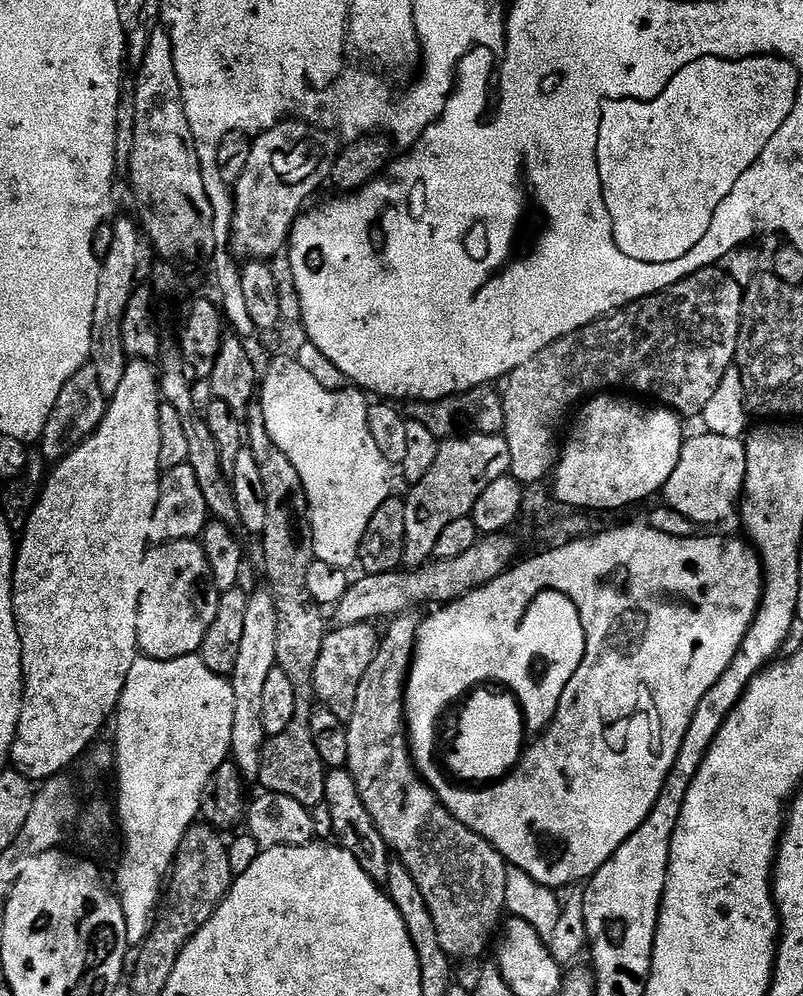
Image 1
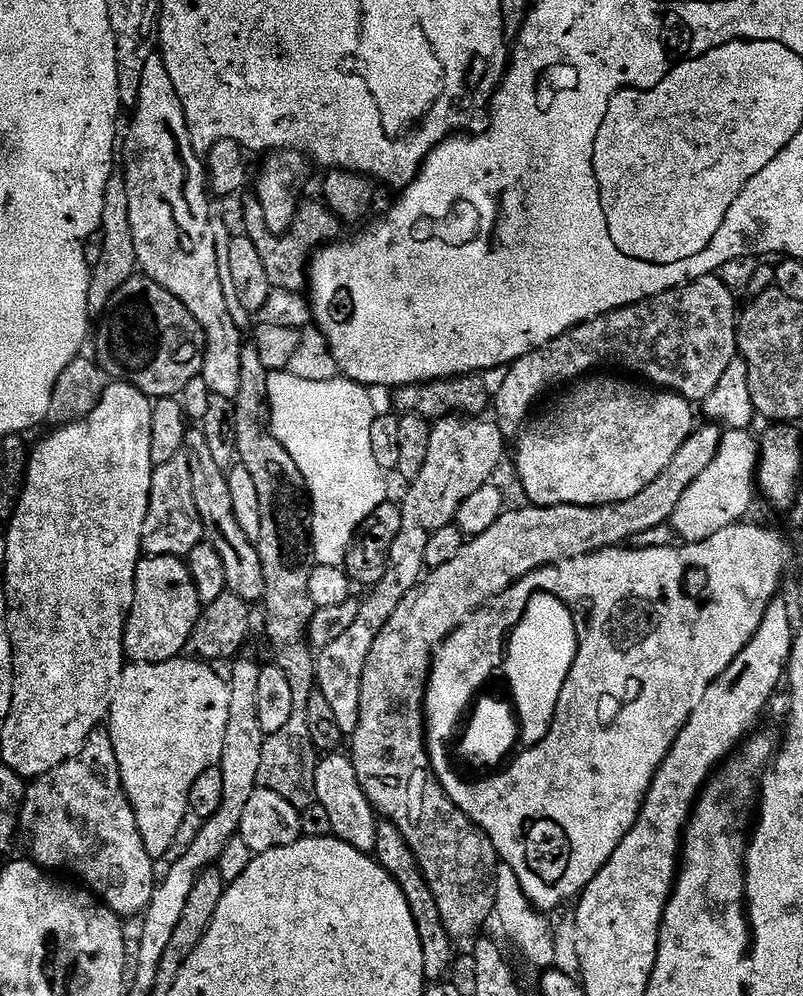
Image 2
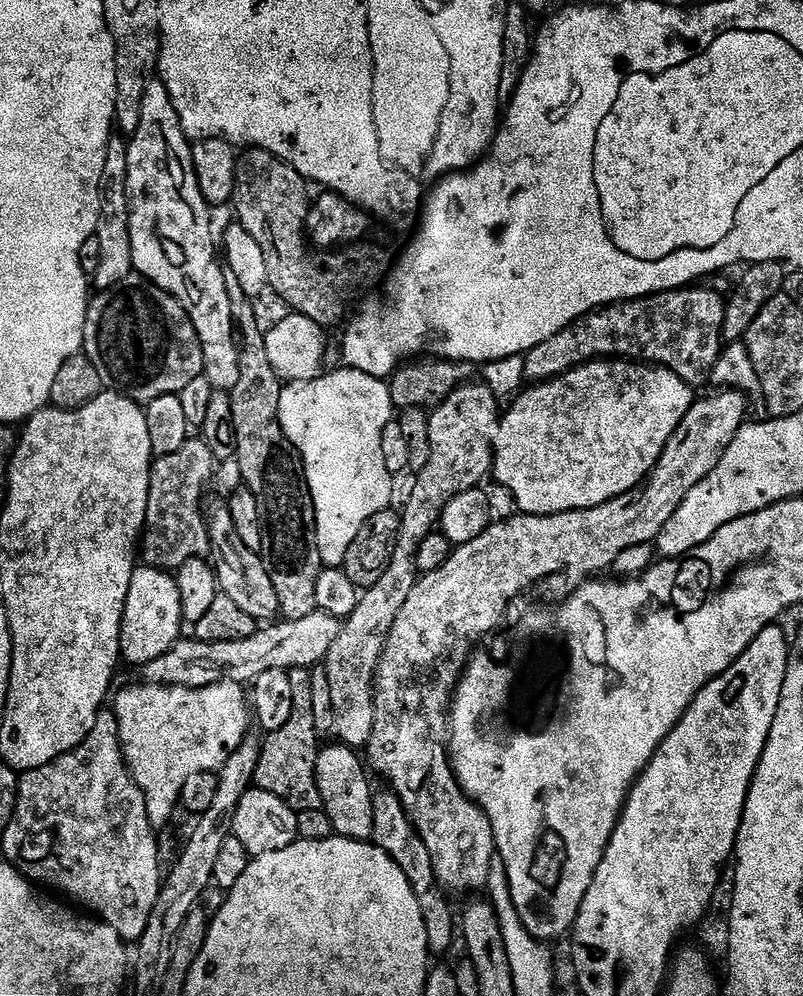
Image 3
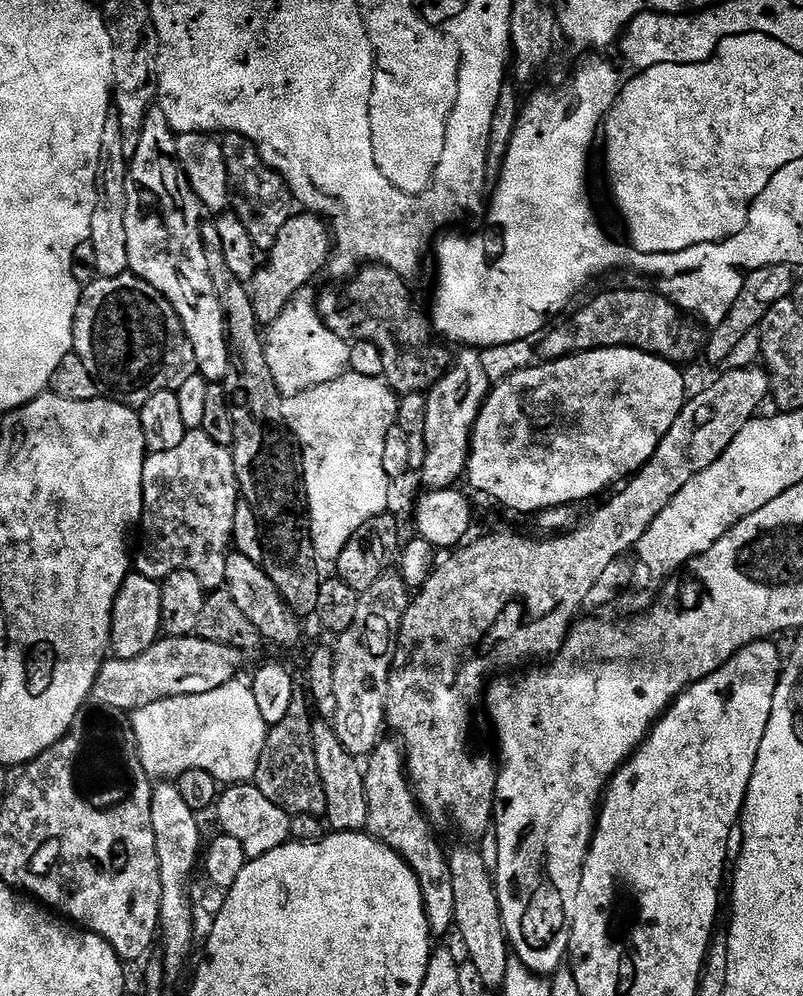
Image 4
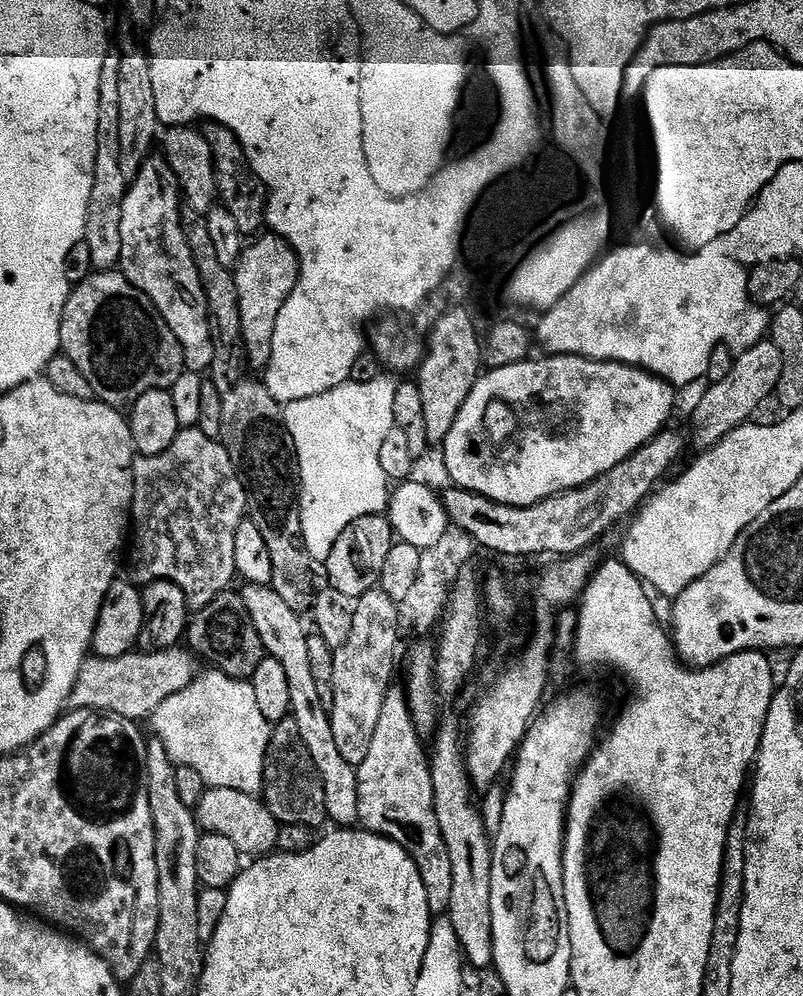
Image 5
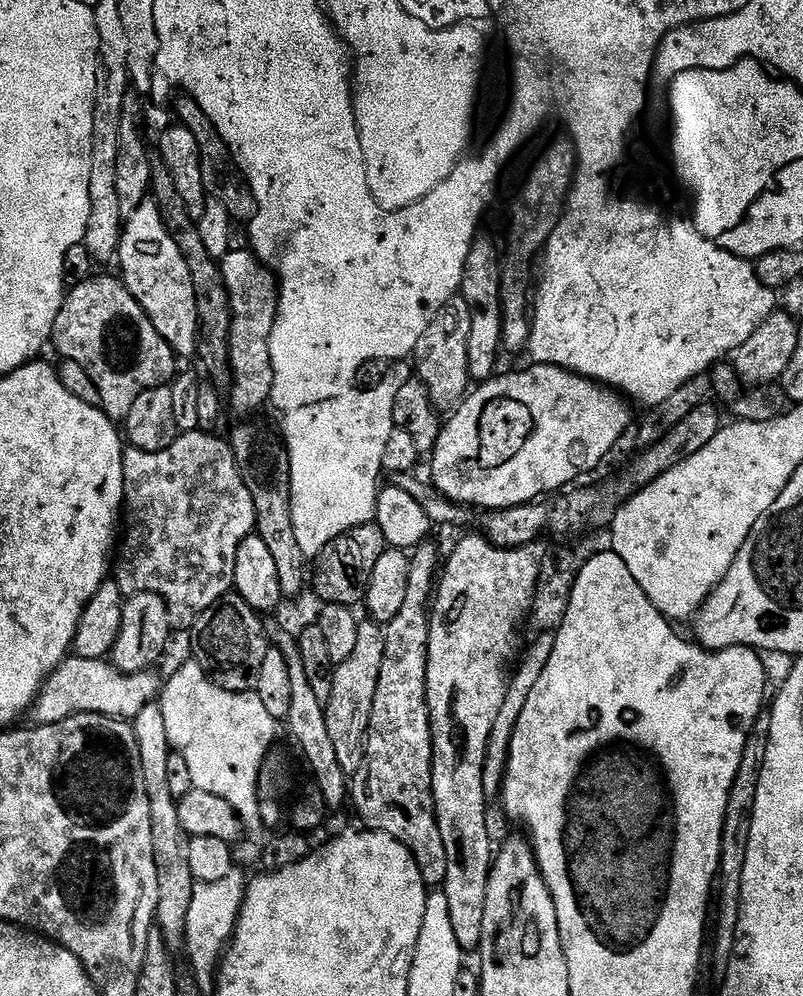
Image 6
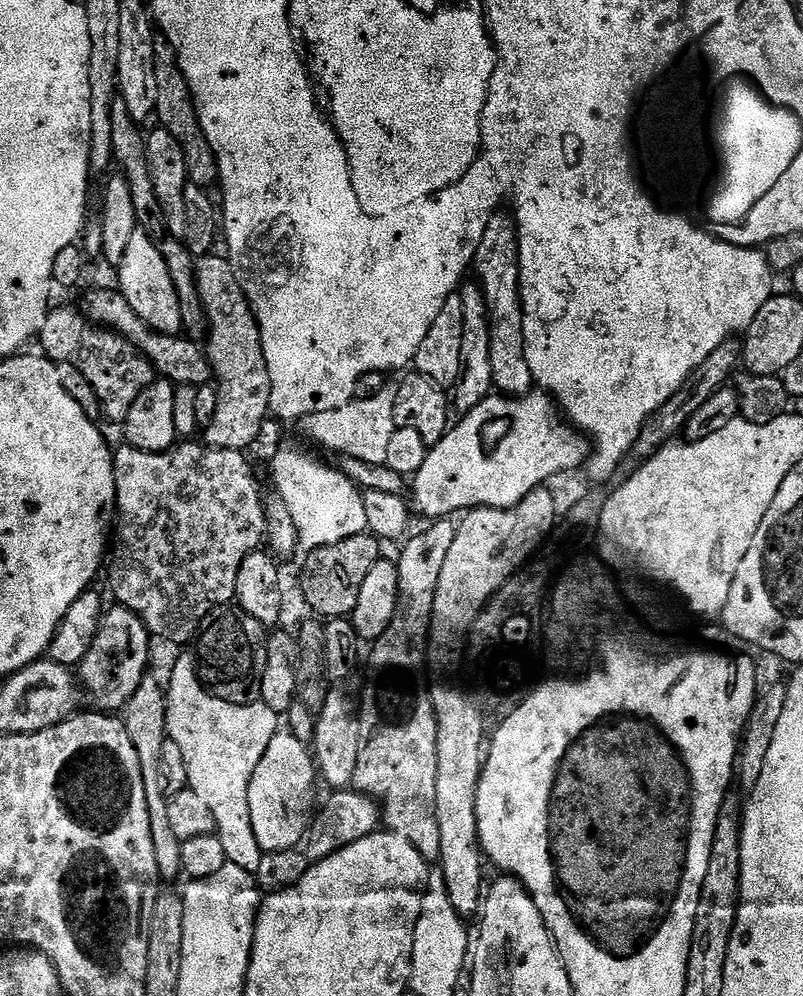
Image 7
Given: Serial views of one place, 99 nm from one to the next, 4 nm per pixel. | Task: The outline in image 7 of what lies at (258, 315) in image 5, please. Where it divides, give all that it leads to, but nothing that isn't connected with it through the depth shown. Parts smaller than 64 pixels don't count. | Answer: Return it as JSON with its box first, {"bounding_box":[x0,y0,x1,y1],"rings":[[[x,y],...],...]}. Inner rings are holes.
{"bounding_box":[196,254,272,452],"rings":[[[204,254],[196,260],[196,289],[208,316],[208,363],[212,365],[215,379],[220,379],[219,404],[213,422],[203,429],[202,440],[209,448],[229,448],[239,452],[248,450],[259,438],[264,419],[269,419],[272,387],[256,316],[240,289],[232,261],[216,255]]]}

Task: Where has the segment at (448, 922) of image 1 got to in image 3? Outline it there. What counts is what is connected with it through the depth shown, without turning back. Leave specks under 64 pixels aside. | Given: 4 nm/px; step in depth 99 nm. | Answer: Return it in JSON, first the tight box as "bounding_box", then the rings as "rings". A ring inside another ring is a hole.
{"bounding_box":[366,390,746,894],"rings":[[[720,390],[715,394],[717,396],[708,396],[705,400],[697,399],[693,402],[686,414],[686,418],[682,418],[678,430],[674,430],[670,442],[666,442],[666,450],[661,454],[660,461],[652,468],[648,478],[643,480],[637,488],[622,494],[618,498],[614,498],[610,502],[602,502],[602,506],[594,506],[593,508],[579,508],[578,510],[559,512],[549,516],[515,514],[516,516],[510,517],[509,520],[497,519],[489,524],[482,534],[478,534],[478,538],[474,538],[474,542],[466,542],[465,544],[453,547],[450,558],[446,558],[446,562],[442,562],[442,566],[438,566],[438,570],[423,573],[417,579],[414,590],[410,590],[410,595],[406,597],[406,603],[402,605],[402,610],[398,610],[398,618],[394,618],[394,626],[390,630],[388,641],[384,644],[384,649],[382,650],[382,658],[376,667],[376,683],[372,690],[374,730],[366,749],[366,764],[373,773],[375,773],[374,771],[381,772],[388,779],[387,787],[395,792],[396,797],[402,802],[404,809],[408,811],[410,822],[418,830],[422,842],[426,842],[426,850],[430,850],[430,862],[434,862],[434,874],[438,878],[438,882],[444,887],[445,892],[455,894],[455,892],[468,892],[471,888],[487,889],[492,861],[497,859],[498,856],[494,830],[490,826],[490,818],[480,809],[478,804],[474,803],[466,795],[459,781],[456,780],[456,771],[452,768],[452,761],[450,759],[450,709],[454,701],[457,685],[460,683],[460,678],[464,674],[464,669],[468,667],[469,660],[474,655],[472,647],[483,636],[490,635],[499,626],[500,619],[508,612],[508,603],[515,596],[522,595],[531,584],[536,584],[539,580],[548,580],[551,576],[561,576],[568,590],[575,589],[589,578],[599,577],[603,573],[600,571],[603,568],[610,567],[627,548],[636,548],[639,544],[651,545],[655,541],[657,534],[662,530],[662,526],[666,526],[666,522],[670,522],[674,510],[678,510],[678,506],[682,506],[686,494],[690,494],[690,490],[694,490],[694,486],[698,486],[698,482],[702,482],[702,478],[706,478],[710,474],[710,470],[714,470],[714,466],[718,466],[718,462],[722,462],[722,454],[726,454],[730,442],[734,442],[734,434],[738,434],[738,430],[746,422],[746,416],[744,416],[746,397],[743,392]]]}

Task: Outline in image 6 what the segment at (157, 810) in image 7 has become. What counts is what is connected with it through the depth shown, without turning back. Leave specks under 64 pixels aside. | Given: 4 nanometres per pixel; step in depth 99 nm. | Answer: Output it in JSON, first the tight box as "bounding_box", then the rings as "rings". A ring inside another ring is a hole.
{"bounding_box":[130,703,196,950],"rings":[[[159,703],[142,706],[130,722],[130,736],[136,739],[136,752],[140,755],[140,772],[144,775],[142,787],[150,798],[150,834],[154,842],[154,866],[158,866],[158,906],[156,907],[155,927],[159,928],[162,938],[166,938],[169,948],[180,950],[184,947],[186,918],[190,911],[190,898],[194,894],[196,879],[190,874],[188,832],[182,830],[178,818],[178,802],[170,794],[168,784],[168,763],[174,751],[166,734],[166,718],[162,718]]]}

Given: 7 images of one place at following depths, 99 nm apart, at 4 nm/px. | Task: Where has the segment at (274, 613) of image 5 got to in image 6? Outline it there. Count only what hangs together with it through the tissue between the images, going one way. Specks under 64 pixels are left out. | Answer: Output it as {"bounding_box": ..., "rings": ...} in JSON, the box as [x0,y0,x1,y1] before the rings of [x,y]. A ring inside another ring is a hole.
{"bounding_box":[270,630,350,809],"rings":[[[276,630],[271,633],[270,640],[275,648],[282,650],[282,654],[286,658],[286,666],[290,670],[291,701],[286,727],[292,731],[292,736],[296,739],[301,754],[308,759],[308,764],[312,767],[312,776],[316,779],[313,780],[314,786],[322,794],[328,809],[343,809],[340,807],[346,804],[350,796],[350,780],[342,770],[342,766],[338,766],[338,758],[334,754],[334,742],[331,741],[330,729],[326,726],[326,714],[324,713],[326,706],[322,702],[318,702],[314,689],[306,678],[306,669],[302,667],[297,637]]]}

